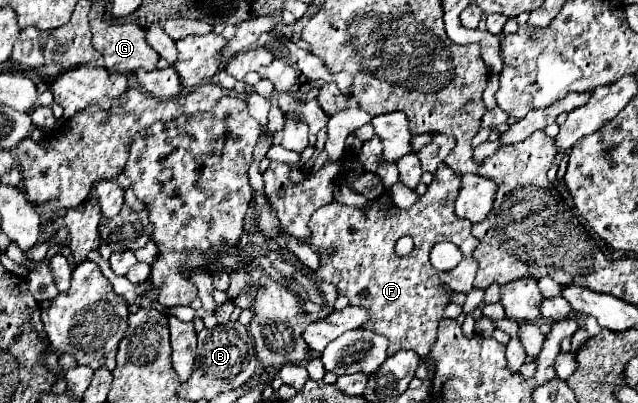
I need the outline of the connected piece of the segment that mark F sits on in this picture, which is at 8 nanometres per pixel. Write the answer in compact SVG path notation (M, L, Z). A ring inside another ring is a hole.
M443 165L434 174L427 192L407 210L397 206L381 208L377 200L367 202L365 212L361 206L331 202L319 208L309 220L311 236L303 242L319 256L319 278L347 296L351 306L369 310L369 320L363 328L389 340L389 356L399 350L413 350L419 358L427 358L429 348L435 344L437 324L443 318L445 306L451 302L451 294L443 292L443 288L451 292L469 292L473 288L477 272L473 250L479 246L479 240L471 234L471 222L455 218L454 204L460 180L461 175ZM401 236L411 236L415 242L409 256L395 254L395 242ZM443 240L457 244L465 258L449 272L439 272L429 262L431 248ZM327 250L331 250L331 254L327 254Z

